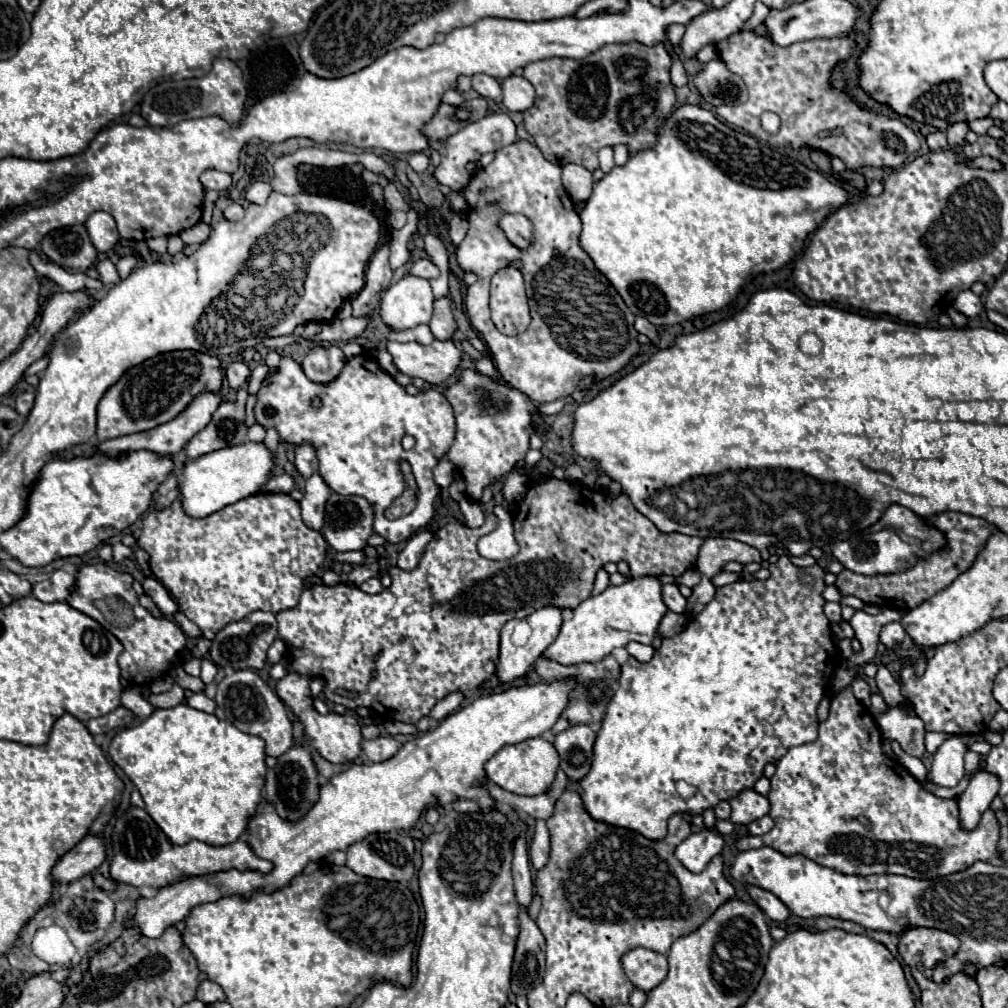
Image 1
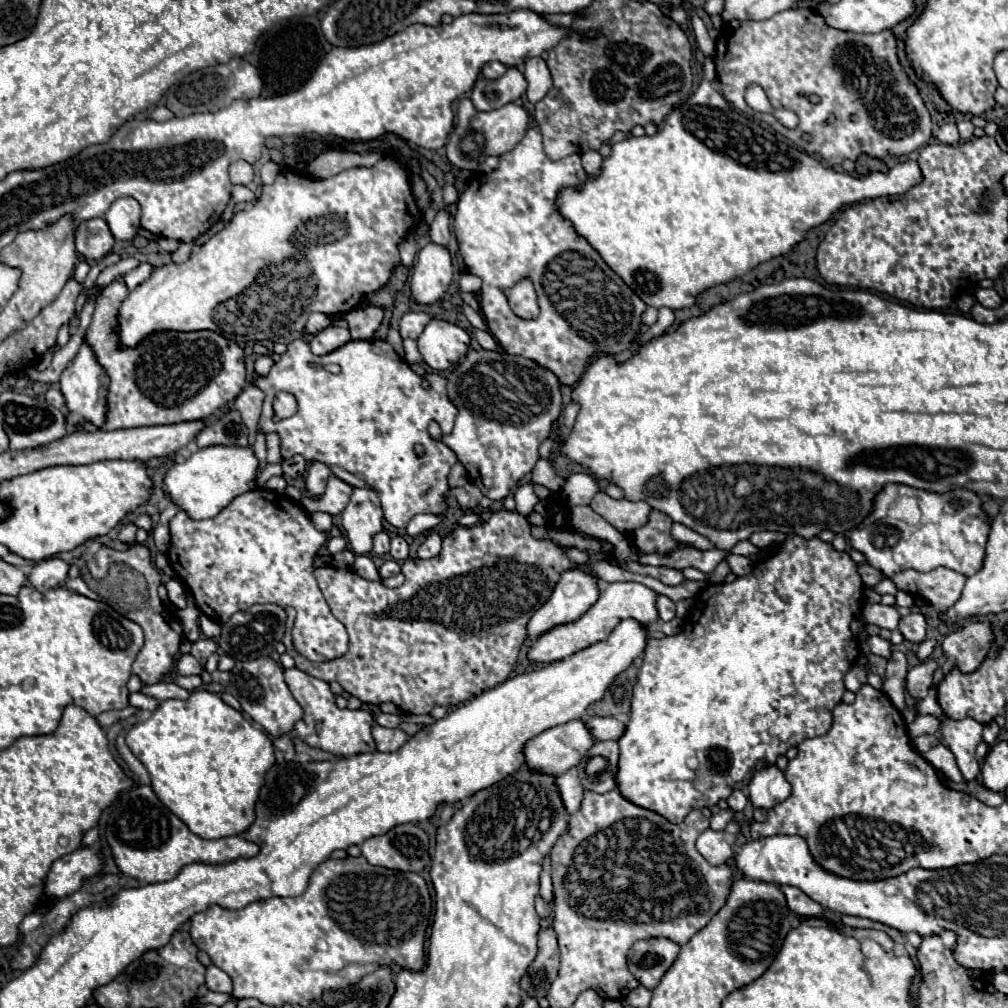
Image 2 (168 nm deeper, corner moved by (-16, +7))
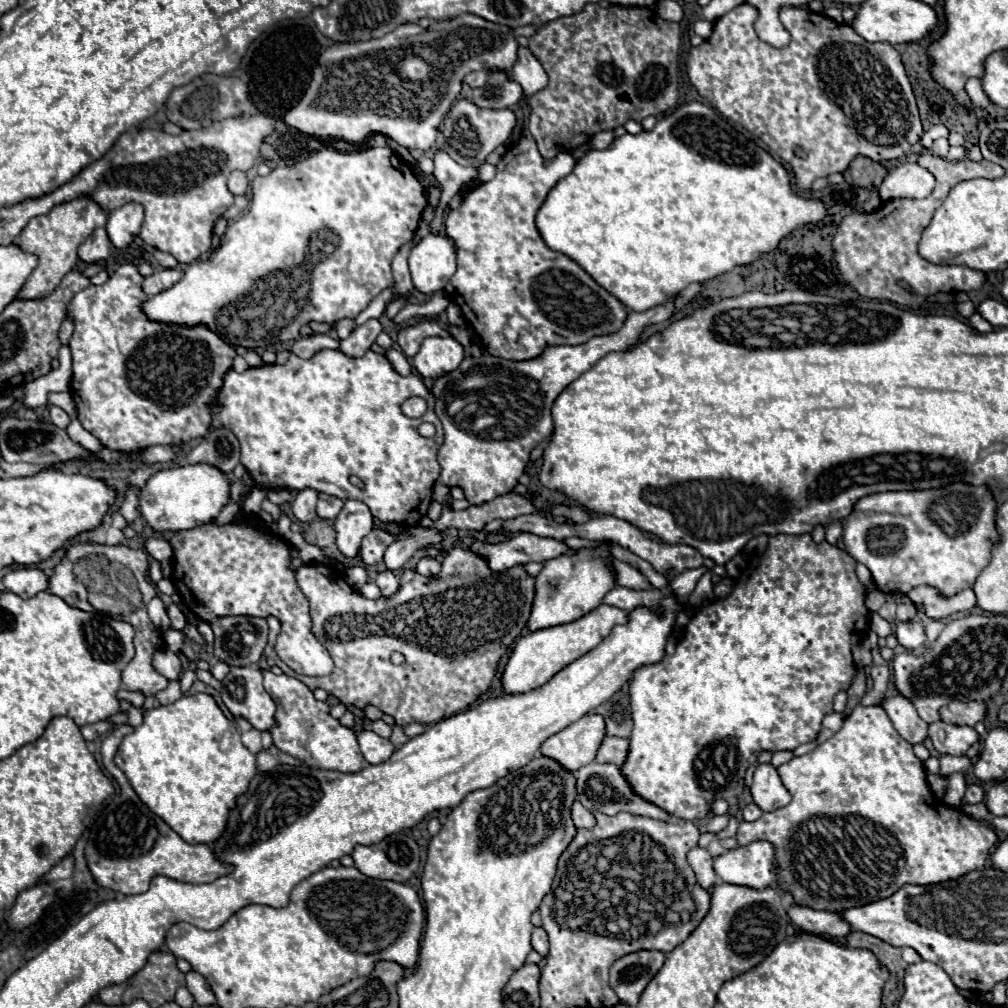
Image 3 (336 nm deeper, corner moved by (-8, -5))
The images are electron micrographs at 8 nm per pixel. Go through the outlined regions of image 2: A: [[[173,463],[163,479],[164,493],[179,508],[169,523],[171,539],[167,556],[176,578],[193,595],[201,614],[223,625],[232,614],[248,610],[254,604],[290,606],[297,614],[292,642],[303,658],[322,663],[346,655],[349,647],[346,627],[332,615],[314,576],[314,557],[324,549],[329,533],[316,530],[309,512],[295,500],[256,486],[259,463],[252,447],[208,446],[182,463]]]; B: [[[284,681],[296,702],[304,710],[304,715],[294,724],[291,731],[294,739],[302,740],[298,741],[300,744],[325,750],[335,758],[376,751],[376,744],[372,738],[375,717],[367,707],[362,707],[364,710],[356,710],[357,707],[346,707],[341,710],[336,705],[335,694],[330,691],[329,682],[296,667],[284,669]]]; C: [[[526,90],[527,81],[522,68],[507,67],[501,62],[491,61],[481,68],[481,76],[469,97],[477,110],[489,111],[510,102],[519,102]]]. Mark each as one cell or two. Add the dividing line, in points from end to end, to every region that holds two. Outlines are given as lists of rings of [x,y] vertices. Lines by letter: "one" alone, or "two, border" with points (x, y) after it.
A: two, border (256, 487), (236, 495), (212, 517), (193, 519), (181, 508), (179, 509)
B: one
C: two, border (507, 67), (505, 72), (495, 79), (481, 76)

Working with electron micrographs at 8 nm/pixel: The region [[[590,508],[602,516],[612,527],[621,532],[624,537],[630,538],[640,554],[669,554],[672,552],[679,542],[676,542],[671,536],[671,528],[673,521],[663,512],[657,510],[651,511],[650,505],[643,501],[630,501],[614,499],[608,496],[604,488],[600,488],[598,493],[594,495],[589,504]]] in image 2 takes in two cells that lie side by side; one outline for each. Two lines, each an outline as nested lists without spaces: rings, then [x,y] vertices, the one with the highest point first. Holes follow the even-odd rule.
[[[602,487],[589,506],[627,538],[633,535],[634,530],[648,523],[651,511],[647,502],[625,500],[624,497],[616,500],[608,496]]]
[[[650,511],[648,523],[634,530],[631,540],[640,554],[669,554],[679,542],[671,536],[673,521],[663,512]]]

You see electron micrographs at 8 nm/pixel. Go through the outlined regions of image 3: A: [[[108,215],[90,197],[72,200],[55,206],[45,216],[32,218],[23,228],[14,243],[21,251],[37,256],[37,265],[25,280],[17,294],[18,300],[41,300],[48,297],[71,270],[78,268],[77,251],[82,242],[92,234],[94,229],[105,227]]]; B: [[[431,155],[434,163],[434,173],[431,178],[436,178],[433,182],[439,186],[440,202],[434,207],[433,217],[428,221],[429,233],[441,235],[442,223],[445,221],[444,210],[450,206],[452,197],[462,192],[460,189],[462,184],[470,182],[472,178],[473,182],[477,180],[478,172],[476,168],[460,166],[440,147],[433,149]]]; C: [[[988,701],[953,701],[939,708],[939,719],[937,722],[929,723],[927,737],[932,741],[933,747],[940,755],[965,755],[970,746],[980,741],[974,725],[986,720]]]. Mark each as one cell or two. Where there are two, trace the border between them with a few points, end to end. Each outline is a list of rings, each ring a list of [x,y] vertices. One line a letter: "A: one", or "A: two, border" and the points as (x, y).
A: one
B: one
C: two, border (939, 718), (947, 723), (964, 724), (972, 727)

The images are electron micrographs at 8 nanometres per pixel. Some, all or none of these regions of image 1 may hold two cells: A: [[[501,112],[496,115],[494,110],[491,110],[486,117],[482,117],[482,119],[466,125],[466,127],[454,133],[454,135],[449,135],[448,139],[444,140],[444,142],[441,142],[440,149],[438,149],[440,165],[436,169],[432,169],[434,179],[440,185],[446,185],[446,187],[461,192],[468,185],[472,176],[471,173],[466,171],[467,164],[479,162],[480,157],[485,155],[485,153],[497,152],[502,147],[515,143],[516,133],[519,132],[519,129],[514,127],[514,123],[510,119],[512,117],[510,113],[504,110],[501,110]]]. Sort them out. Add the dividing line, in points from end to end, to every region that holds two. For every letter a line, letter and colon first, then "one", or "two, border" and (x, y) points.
A: one

